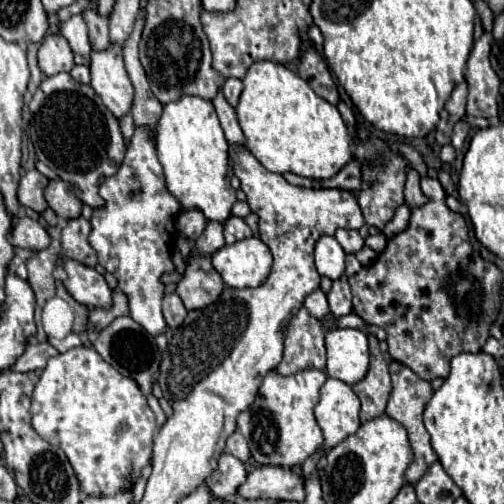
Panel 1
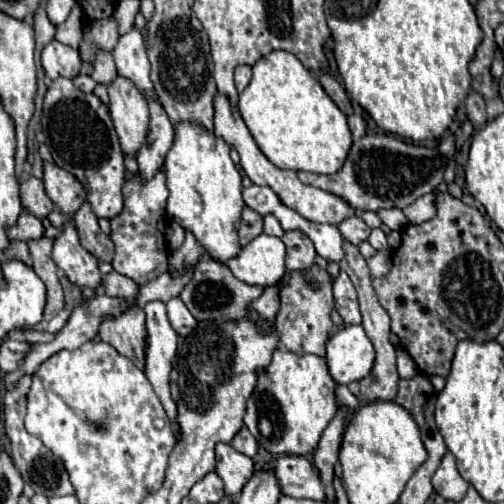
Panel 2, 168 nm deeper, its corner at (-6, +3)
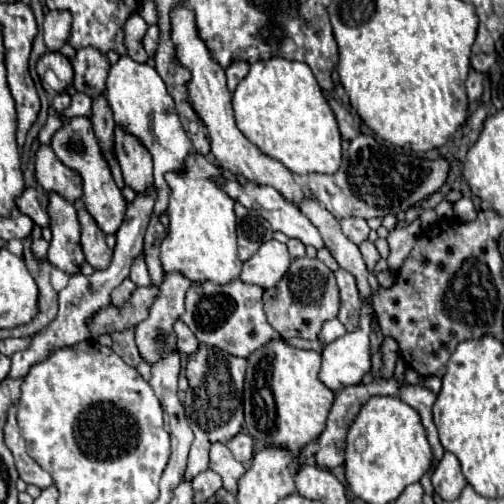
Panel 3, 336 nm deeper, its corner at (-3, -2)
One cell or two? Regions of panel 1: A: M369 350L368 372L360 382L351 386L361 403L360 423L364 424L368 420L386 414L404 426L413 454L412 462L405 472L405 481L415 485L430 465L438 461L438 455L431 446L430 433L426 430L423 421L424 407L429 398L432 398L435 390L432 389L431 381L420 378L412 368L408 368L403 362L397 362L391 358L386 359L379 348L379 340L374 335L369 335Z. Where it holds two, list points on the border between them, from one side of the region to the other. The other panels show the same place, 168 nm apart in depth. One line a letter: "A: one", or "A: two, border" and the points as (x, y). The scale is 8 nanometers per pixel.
A: two, border (388, 359), (391, 390), (385, 405), (385, 413)

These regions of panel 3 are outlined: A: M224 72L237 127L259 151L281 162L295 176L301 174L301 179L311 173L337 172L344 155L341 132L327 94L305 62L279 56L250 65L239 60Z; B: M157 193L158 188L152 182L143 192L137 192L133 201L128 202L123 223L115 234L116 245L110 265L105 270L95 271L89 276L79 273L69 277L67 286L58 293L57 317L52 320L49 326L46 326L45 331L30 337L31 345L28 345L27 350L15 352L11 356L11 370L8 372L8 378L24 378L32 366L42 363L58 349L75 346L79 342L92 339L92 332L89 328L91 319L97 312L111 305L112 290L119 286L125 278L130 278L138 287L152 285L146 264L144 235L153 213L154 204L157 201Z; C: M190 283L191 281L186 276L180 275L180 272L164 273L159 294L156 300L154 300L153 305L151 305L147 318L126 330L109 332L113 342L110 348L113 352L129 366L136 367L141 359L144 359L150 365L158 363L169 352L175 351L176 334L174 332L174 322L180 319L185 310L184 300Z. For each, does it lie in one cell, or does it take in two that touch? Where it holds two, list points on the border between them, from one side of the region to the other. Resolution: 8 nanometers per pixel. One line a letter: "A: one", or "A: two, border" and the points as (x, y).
A: two, border (250, 65), (246, 74), (236, 85), (232, 95)
B: two, border (144, 251), (131, 261), (128, 277)
C: two, border (136, 326), (134, 328), (135, 347), (142, 358)

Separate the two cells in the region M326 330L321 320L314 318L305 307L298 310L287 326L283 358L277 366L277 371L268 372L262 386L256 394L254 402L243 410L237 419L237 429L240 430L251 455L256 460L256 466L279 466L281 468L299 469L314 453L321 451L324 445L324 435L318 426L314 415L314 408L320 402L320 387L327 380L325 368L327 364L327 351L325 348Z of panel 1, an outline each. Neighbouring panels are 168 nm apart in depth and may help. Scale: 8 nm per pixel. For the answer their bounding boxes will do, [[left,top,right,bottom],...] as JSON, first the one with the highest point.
[[277,307,326,377],[237,369,325,469]]

